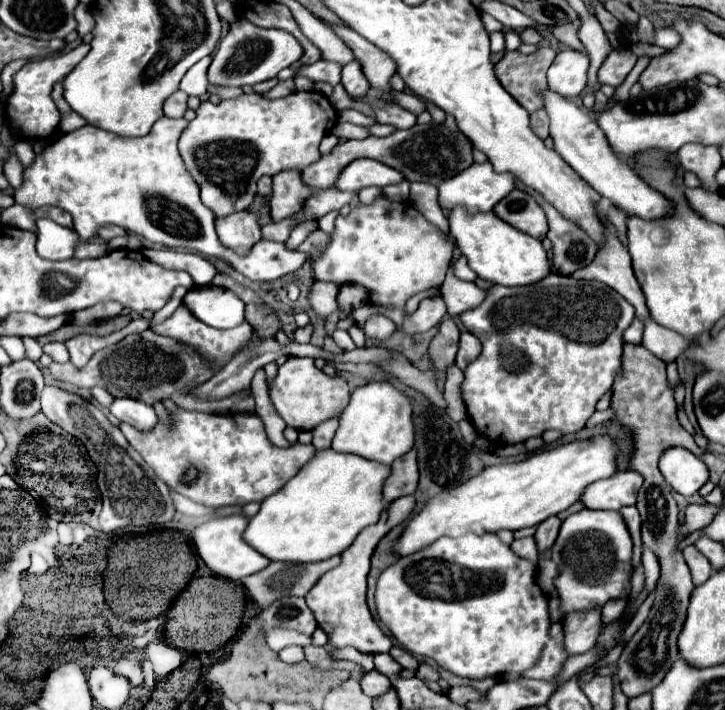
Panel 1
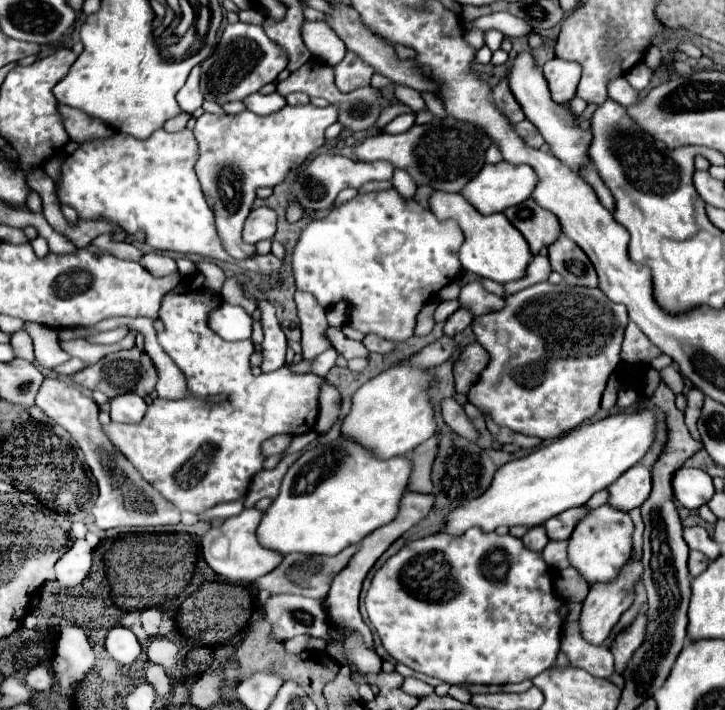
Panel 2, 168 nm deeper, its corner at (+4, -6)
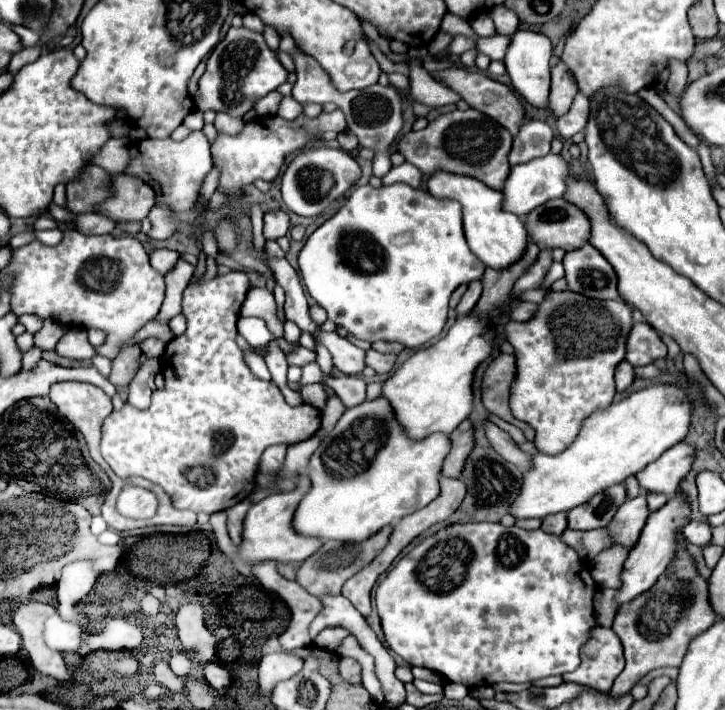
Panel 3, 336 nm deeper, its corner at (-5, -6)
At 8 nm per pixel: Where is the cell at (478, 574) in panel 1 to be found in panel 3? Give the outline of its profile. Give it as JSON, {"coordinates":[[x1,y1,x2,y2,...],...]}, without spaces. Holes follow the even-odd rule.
{"coordinates":[[467,522,467,524,451,524,437,534,425,538,419,542,409,554,405,554,383,578,383,582,375,590,375,606,381,618,381,628,385,632,385,640,393,652,397,652,407,664,411,666,423,666,429,668,441,676,445,676,449,682,459,682,463,686,481,686,481,684,495,684,495,682,533,682,545,676,565,674,573,672,581,658,579,650,581,646,591,638,591,630,597,628,597,620,593,618,593,596,597,592,597,584,589,574,589,586,583,580,583,568,585,562,579,558,579,554,569,548,561,536,545,534,539,530,523,530,517,526,505,528,501,524,493,522]]}

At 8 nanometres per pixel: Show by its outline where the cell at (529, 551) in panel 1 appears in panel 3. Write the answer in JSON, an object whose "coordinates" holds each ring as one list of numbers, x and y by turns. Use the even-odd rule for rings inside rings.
{"coordinates":[[561,512,561,514,545,516,541,530,549,532,549,534,563,534,565,526,567,526,567,512]]}

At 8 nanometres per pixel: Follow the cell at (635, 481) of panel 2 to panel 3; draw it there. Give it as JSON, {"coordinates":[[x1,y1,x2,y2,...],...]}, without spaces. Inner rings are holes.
{"coordinates":[[679,442,673,448,669,448,661,458,645,466,641,474,637,474,637,480,645,492,663,492,667,496,673,496,681,480,689,474,695,462,695,446,687,442]]}

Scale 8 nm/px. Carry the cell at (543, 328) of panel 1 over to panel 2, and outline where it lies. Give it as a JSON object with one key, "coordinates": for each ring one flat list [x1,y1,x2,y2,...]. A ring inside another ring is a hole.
{"coordinates":[[540,282,504,298,504,308,494,314,482,314,472,320,476,342,490,354,488,366,468,392,468,402,484,416,490,416,498,426,510,428,524,436,538,436,542,440,560,438,564,432,578,428,590,420,598,408,610,374,620,364,620,348,628,314,622,304,610,302,600,288,568,286],[548,354,580,354,566,358,550,358]]}

